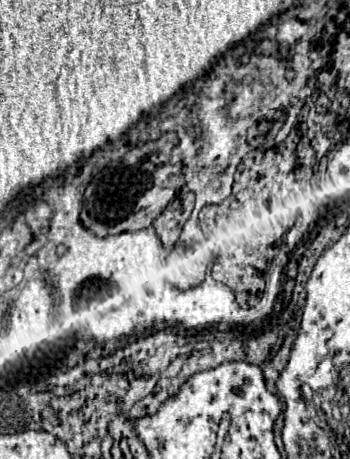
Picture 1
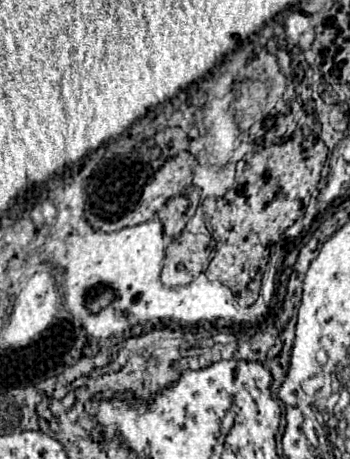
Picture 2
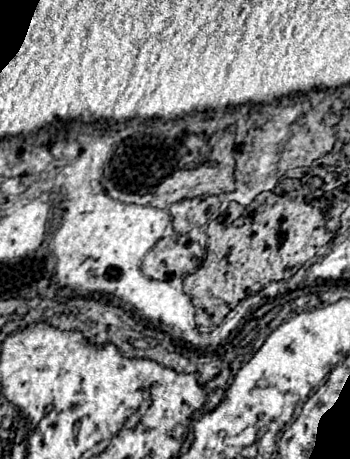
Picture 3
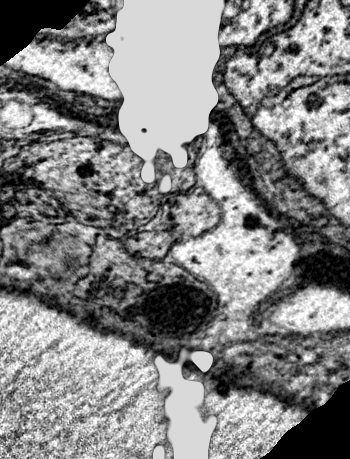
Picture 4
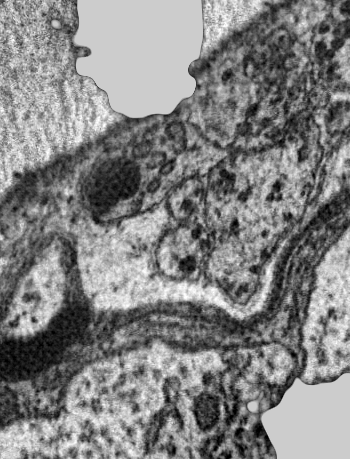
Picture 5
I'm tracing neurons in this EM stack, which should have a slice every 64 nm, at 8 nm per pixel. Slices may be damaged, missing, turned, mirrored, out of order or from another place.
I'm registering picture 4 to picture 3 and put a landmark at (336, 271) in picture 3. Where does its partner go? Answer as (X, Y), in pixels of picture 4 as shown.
(53, 114)

